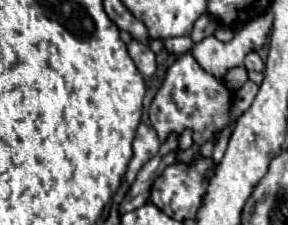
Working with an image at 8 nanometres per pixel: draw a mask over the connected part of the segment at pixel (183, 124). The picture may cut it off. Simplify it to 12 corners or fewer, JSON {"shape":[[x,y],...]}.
{"shape":[[190,53],[150,105],[160,137],[202,145],[230,121],[232,93]]}

